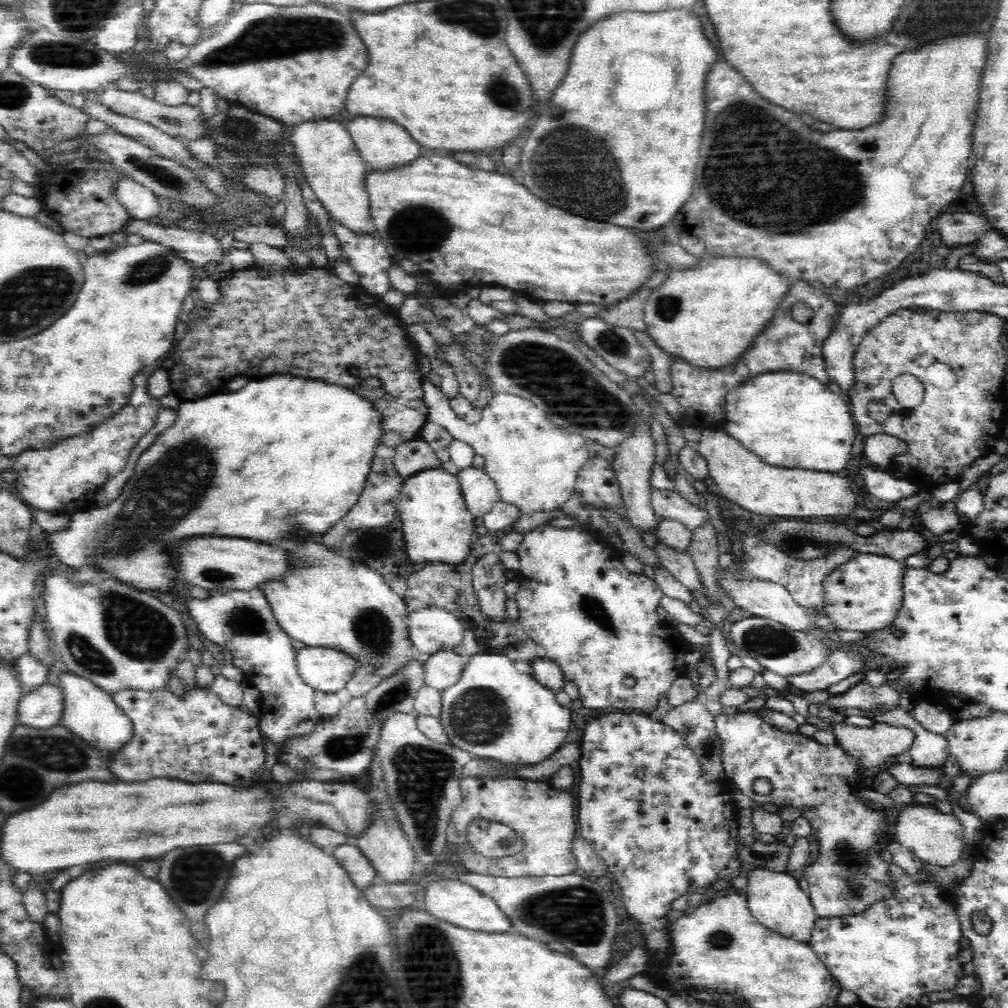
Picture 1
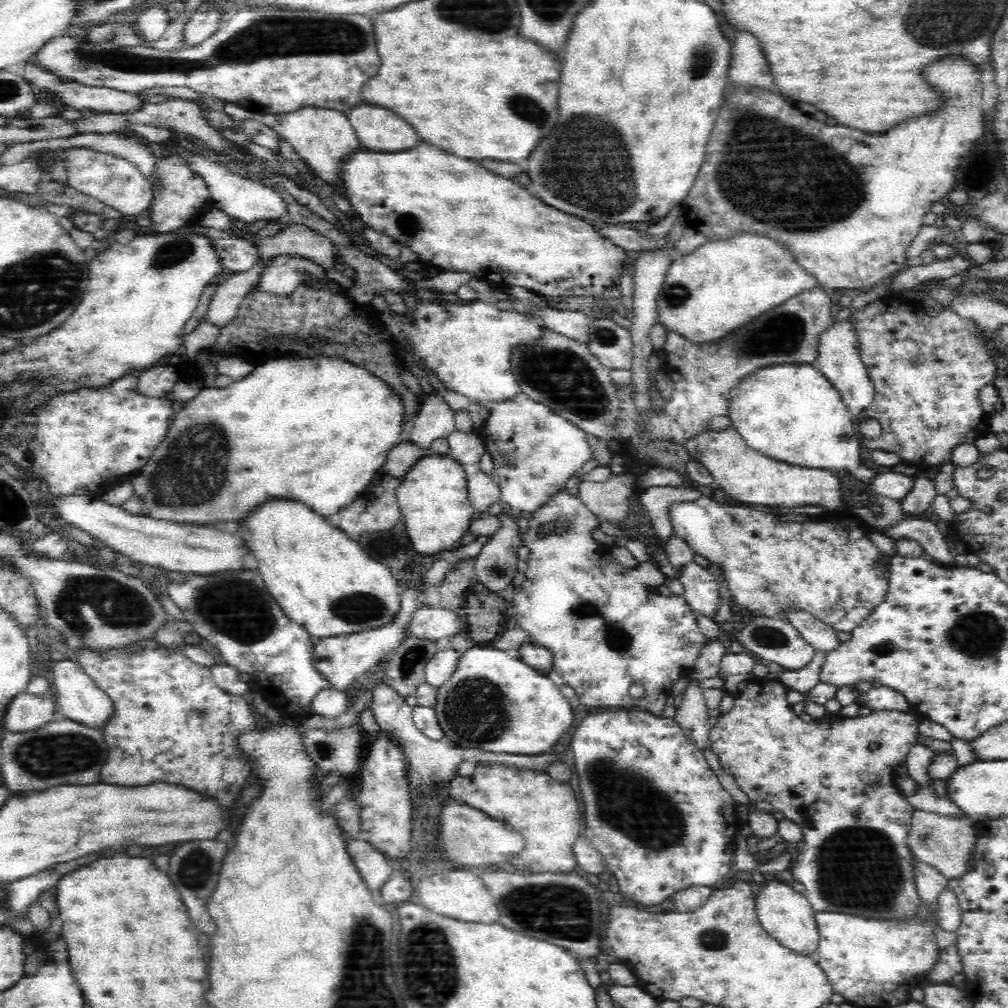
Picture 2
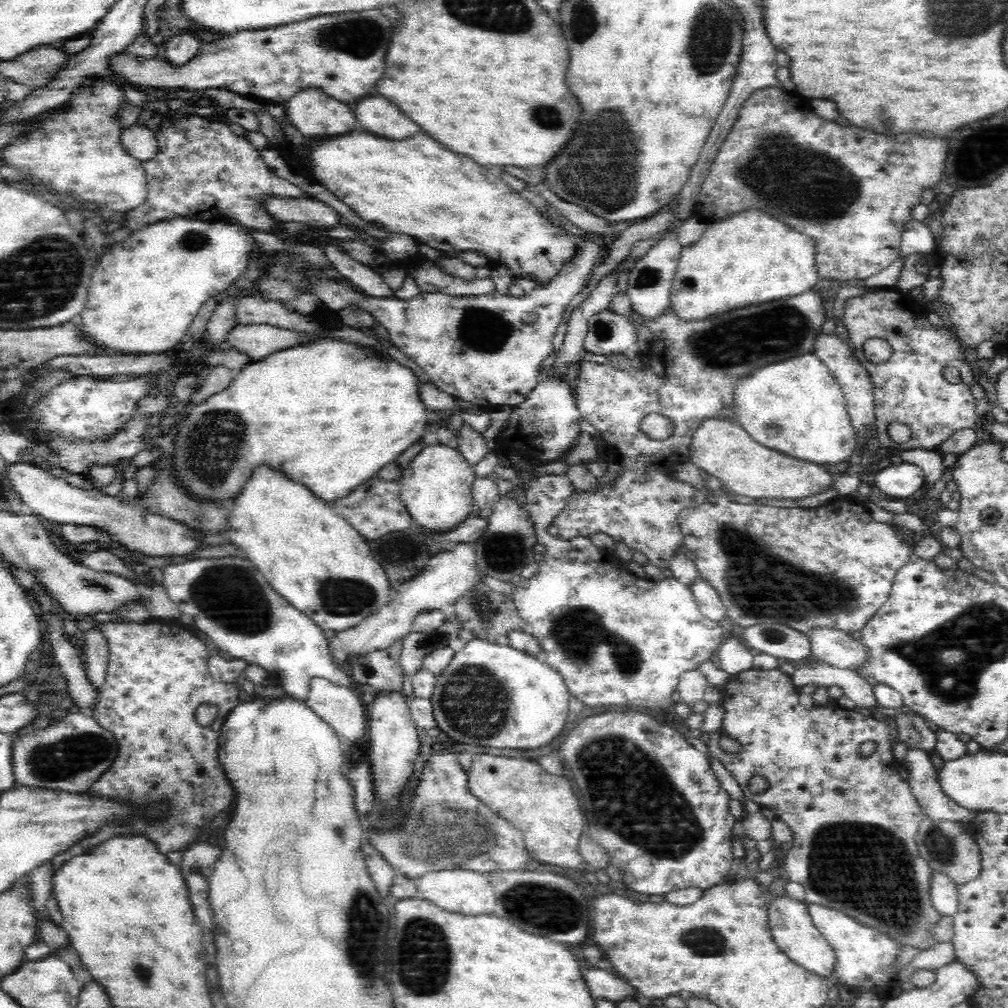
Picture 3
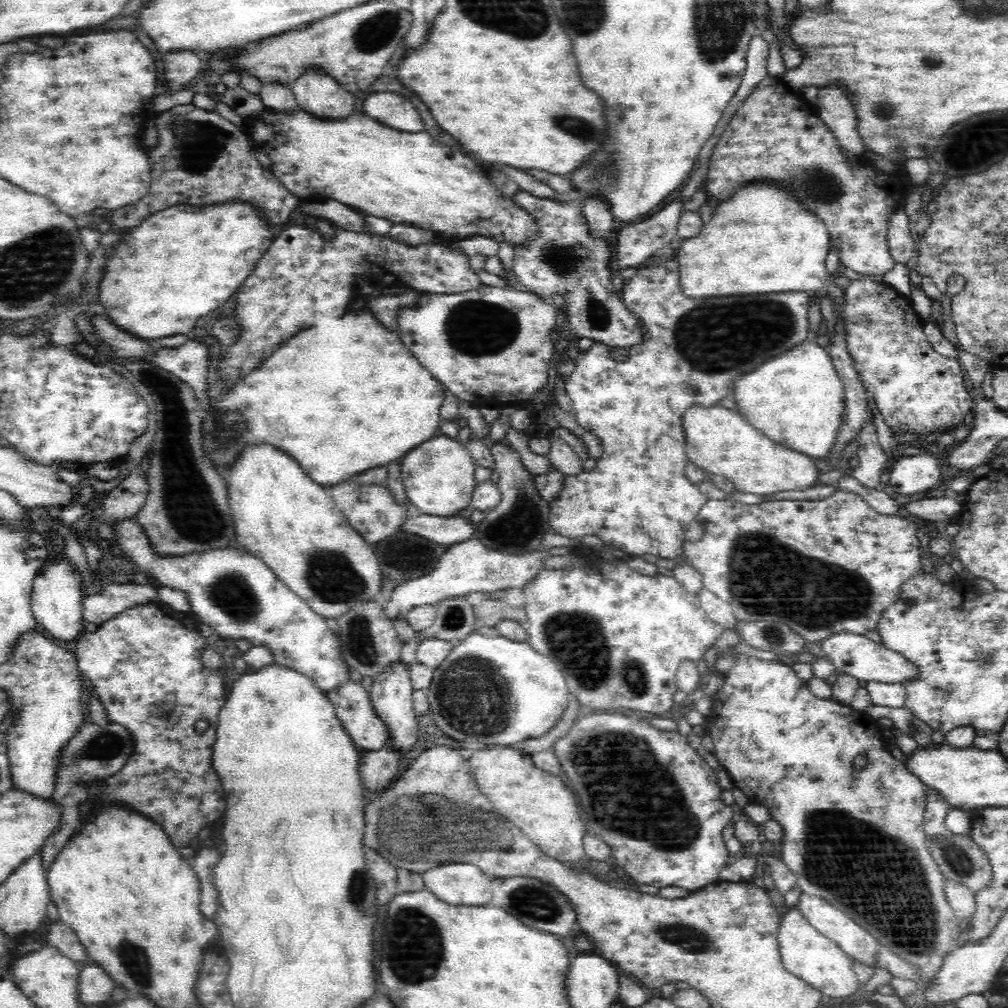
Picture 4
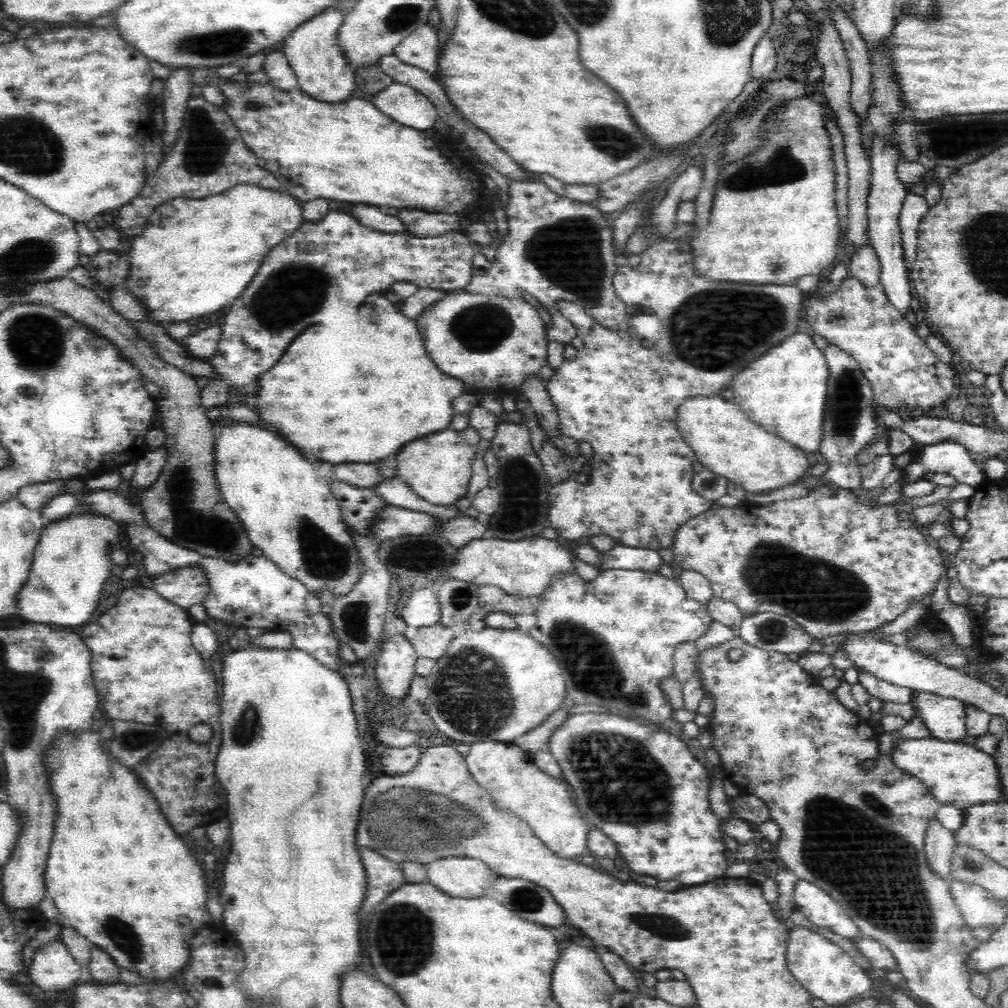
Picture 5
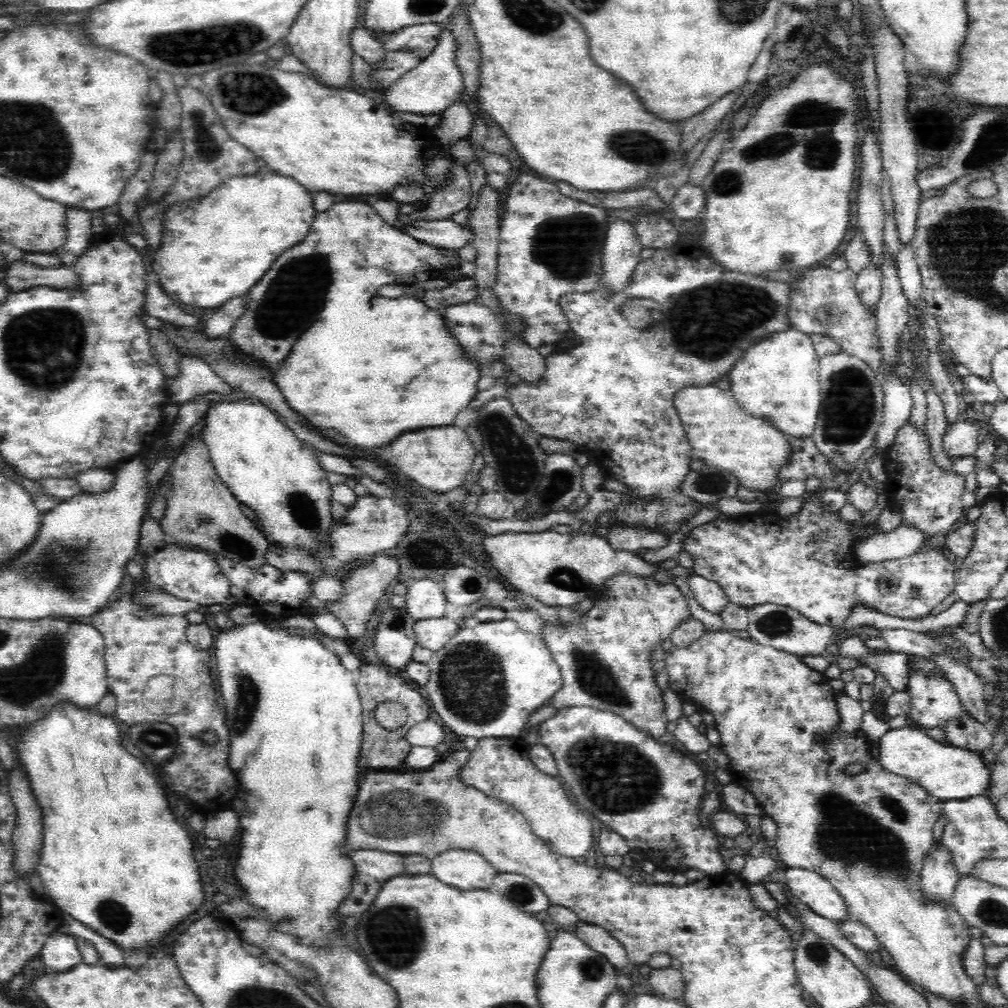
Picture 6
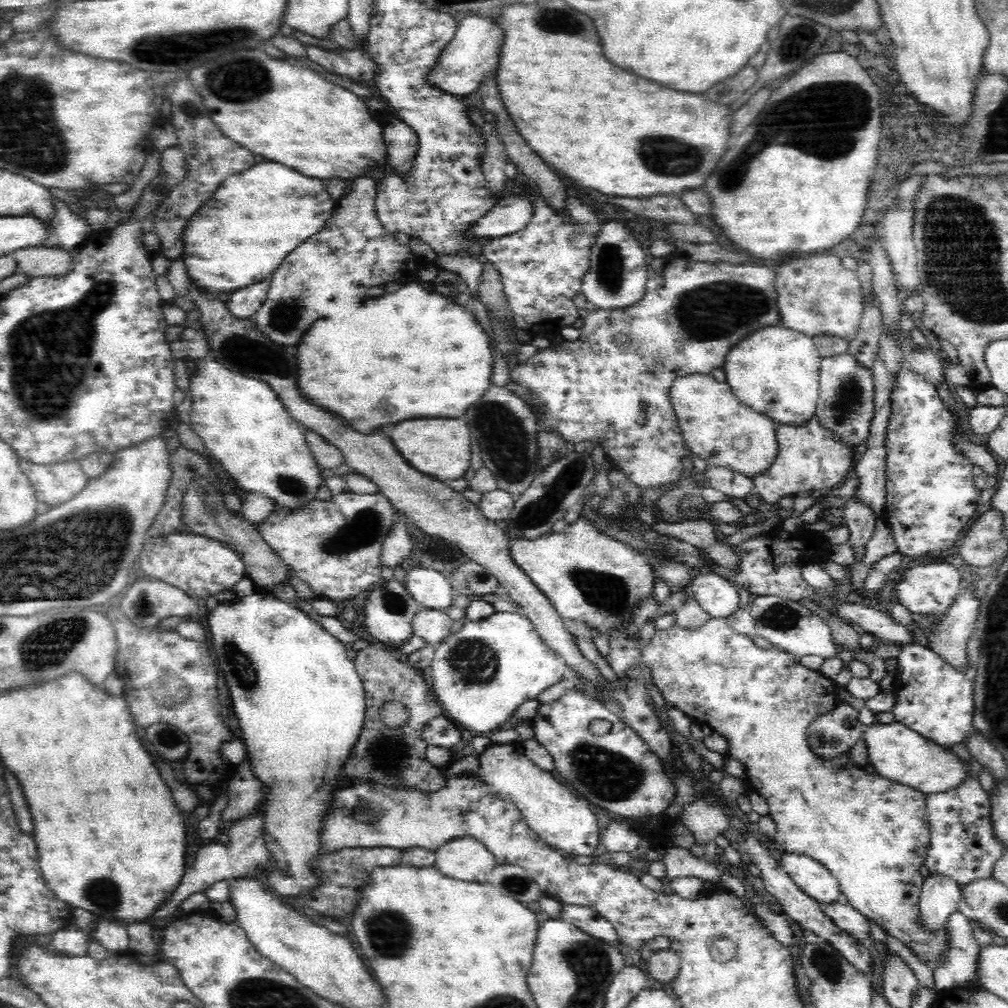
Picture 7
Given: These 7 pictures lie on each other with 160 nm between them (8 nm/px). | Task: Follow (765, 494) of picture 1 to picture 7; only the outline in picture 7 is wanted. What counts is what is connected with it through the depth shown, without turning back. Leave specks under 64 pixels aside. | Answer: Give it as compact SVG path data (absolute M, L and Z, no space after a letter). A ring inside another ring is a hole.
M711 373L685 374L683 377L675 378L669 395L676 416L679 418L679 427L685 438L685 444L690 452L706 460L708 465L726 467L752 478L766 472L776 460L779 453L779 442L776 436L777 422L742 404L727 381L719 382Z

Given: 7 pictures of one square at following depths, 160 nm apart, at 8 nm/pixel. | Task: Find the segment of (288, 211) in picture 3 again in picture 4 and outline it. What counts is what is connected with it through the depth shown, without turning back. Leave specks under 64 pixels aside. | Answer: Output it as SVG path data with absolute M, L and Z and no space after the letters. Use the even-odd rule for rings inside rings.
M334 199L322 202L302 201L299 207L303 214L326 219L332 222L332 225L337 229L357 233L364 233L366 230L365 215L360 214L360 211L356 211L352 207L344 206L342 202L336 202Z

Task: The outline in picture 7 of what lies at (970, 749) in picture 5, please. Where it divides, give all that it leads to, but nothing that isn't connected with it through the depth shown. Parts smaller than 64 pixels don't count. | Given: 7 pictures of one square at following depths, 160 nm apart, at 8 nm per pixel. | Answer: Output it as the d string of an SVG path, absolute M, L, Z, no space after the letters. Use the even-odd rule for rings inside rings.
M874 723L862 735L868 753L868 767L898 783L904 783L926 794L946 793L970 776L970 763L960 759L950 748L928 740L919 732L900 724Z

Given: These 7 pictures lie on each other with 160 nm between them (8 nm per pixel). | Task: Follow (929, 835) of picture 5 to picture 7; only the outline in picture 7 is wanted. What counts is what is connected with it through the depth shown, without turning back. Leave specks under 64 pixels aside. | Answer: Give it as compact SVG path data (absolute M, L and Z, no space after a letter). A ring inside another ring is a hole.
M928 874L919 898L919 918L932 930L944 926L947 918L958 911L961 884L943 874Z

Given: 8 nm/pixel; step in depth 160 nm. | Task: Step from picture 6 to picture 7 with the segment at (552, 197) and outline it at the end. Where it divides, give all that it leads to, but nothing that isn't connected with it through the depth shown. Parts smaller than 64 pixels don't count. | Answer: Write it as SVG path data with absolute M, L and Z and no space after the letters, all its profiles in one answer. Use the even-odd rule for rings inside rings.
M536 189L526 196L532 201L532 218L524 230L485 241L482 253L498 269L504 294L514 316L514 325L532 336L552 337L562 328L574 325L580 318L574 300L582 293L581 284L591 265L591 248L596 242L603 218L590 205L580 202L580 198L572 198L570 193L561 211L556 211Z

